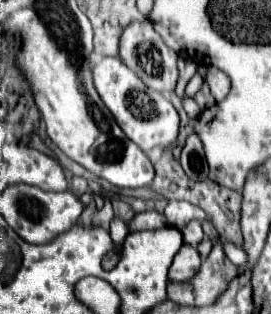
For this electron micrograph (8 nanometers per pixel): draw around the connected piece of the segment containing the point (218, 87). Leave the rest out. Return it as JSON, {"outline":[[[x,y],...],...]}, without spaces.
{"outline":[[[207,68],[207,74],[205,74],[205,82],[209,84],[211,88],[211,94],[213,98],[219,102],[227,96],[229,88],[231,88],[231,80],[227,78],[227,74],[223,74],[219,68]]]}

